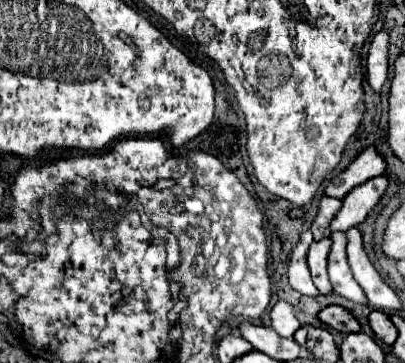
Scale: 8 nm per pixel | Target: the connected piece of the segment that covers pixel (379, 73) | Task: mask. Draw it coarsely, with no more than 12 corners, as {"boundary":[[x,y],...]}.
{"boundary":[[381,30],[367,56],[367,82],[381,90],[389,74],[389,32]]}

